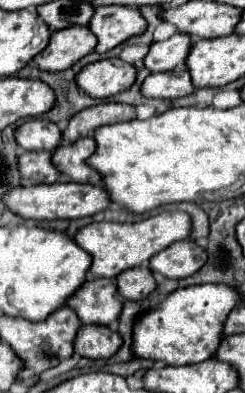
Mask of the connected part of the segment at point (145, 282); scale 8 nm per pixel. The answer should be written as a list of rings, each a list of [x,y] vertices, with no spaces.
[[[137,266],[133,270],[125,270],[115,280],[117,280],[117,292],[125,300],[141,300],[149,292],[155,290],[155,280],[147,266]]]

